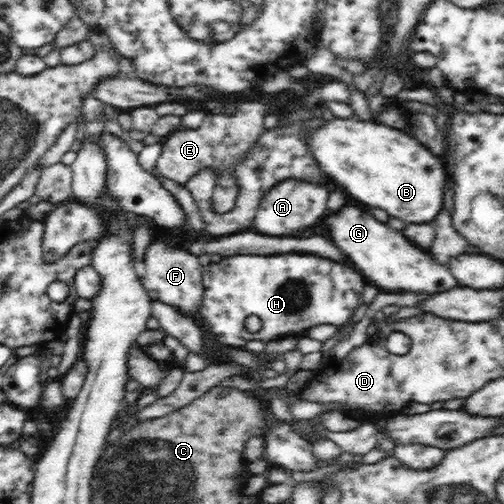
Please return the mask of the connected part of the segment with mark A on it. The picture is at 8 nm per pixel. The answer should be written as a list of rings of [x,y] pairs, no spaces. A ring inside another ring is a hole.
[[[288,177],[278,181],[259,200],[260,204],[254,218],[254,228],[260,234],[268,236],[290,236],[300,232],[302,228],[308,228],[320,220],[325,213],[328,200],[332,192],[324,184],[314,183],[312,180],[296,179]]]

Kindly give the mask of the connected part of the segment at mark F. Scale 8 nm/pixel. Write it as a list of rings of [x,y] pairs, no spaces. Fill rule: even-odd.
[[[156,238],[150,242],[150,246],[144,252],[144,266],[146,268],[141,280],[152,301],[164,301],[192,318],[196,316],[199,312],[200,300],[204,295],[204,286],[201,282],[202,265],[194,253],[176,244],[170,244],[162,238]]]

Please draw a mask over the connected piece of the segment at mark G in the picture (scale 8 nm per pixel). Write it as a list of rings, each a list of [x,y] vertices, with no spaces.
[[[346,204],[342,210],[334,211],[334,214],[326,216],[326,226],[330,232],[330,239],[338,245],[338,248],[350,256],[358,270],[370,284],[382,288],[388,292],[446,292],[454,288],[454,276],[446,266],[436,264],[428,254],[424,254],[420,247],[416,247],[402,231],[396,232],[386,224],[380,224],[372,212],[356,206]]]

